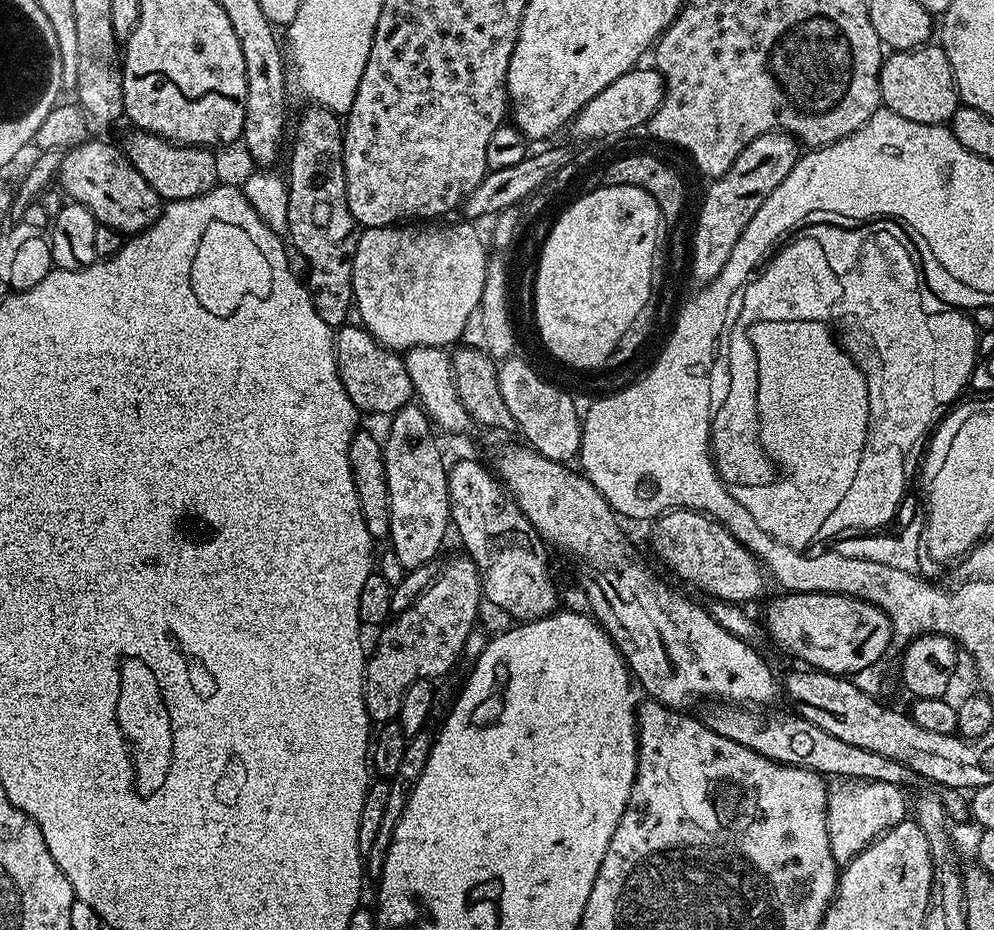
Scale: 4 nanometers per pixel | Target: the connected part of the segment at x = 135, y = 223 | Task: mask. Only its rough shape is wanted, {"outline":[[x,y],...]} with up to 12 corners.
{"outline":[[85,139],[58,184],[99,223],[145,232],[162,199],[125,153]]}

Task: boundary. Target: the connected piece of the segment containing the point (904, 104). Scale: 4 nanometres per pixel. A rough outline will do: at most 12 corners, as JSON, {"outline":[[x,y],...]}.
{"outline":[[943,47],[892,52],[883,107],[947,125],[958,107]]}

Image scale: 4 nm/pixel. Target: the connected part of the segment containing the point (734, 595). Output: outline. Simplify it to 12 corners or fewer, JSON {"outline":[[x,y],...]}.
{"outline":[[694,509],[654,525],[678,579],[739,605],[763,594],[760,561]]}

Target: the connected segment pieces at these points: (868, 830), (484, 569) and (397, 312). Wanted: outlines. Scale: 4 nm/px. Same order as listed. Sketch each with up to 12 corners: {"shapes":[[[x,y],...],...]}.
{"shapes":[[[899,784],[829,791],[826,830],[838,866],[909,815]],[[479,459],[449,467],[449,514],[483,599],[557,611],[545,541]],[[473,225],[365,228],[359,323],[393,350],[455,345],[489,249]]]}

